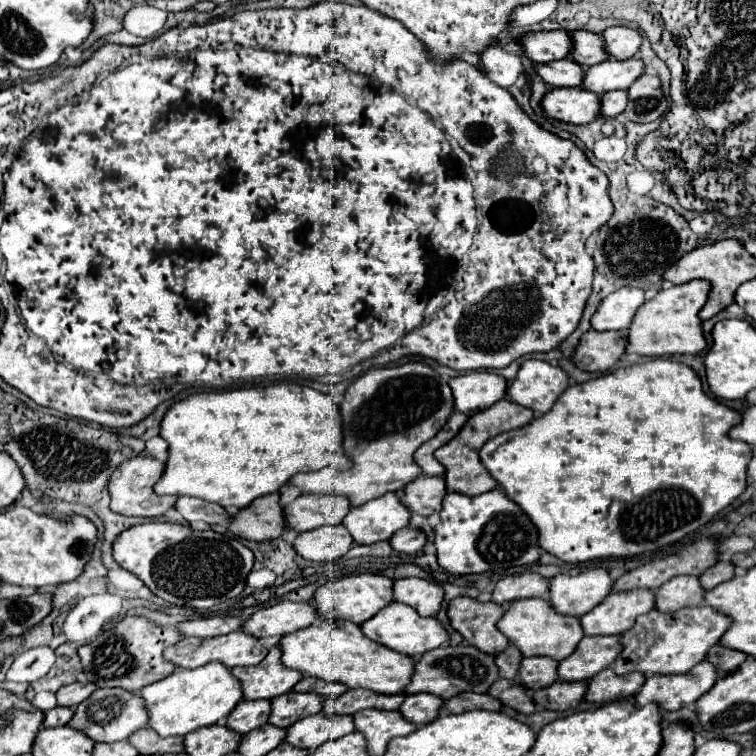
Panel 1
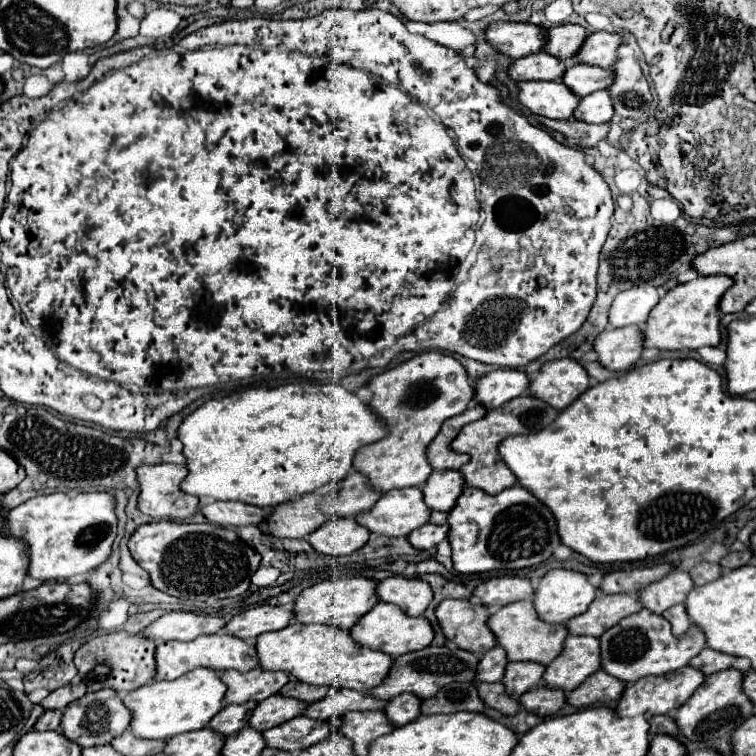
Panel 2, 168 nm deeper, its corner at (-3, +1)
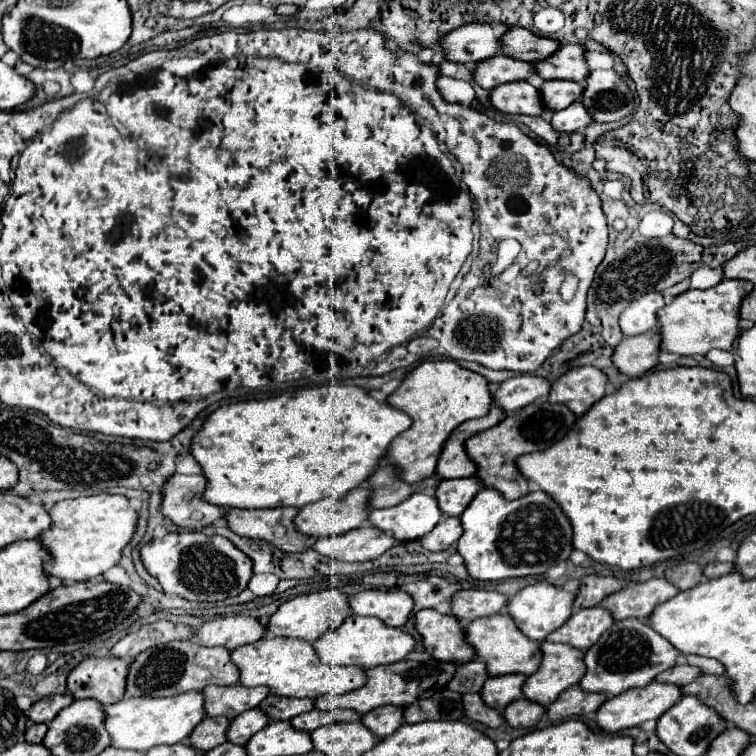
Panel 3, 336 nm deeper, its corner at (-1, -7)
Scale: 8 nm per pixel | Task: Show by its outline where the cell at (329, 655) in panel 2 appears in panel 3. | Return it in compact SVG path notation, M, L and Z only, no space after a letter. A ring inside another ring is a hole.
M265 637L251 645L243 645L231 653L231 661L241 671L241 685L257 687L267 685L271 693L283 697L311 697L317 699L321 695L333 693L343 695L357 691L357 687L365 685L365 669L351 665L325 665L319 663L315 649L311 643L303 643L303 639L279 639Z

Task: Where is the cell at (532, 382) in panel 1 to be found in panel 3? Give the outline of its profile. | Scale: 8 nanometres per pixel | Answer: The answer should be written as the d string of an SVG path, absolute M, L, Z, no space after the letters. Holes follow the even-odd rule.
M575 367L563 373L551 383L549 403L567 405L577 417L581 417L593 403L605 395L607 377L597 367Z

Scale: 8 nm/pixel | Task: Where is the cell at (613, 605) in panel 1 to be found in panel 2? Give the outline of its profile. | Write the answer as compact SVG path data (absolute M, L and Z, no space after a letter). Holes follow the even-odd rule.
M597 595L589 609L565 623L569 635L591 635L601 637L603 631L619 623L623 617L629 617L641 609L637 595Z

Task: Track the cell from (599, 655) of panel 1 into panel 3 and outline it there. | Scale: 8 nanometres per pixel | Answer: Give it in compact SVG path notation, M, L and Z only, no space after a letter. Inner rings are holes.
M549 641L541 643L543 661L537 673L533 673L525 685L523 695L535 703L551 705L565 689L579 683L583 677L583 651L571 645L555 645Z

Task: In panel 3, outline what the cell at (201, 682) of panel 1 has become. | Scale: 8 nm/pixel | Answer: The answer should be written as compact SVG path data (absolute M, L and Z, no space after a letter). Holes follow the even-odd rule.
M189 691L175 697L125 697L119 703L107 705L107 731L111 745L119 749L149 751L155 745L175 745L191 735L205 719L205 699L201 691Z

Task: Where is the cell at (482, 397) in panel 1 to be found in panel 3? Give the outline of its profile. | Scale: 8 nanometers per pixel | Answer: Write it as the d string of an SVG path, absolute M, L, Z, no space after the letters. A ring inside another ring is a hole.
M517 375L499 385L493 393L493 401L505 413L515 413L521 407L533 403L537 397L549 393L549 381L539 375Z

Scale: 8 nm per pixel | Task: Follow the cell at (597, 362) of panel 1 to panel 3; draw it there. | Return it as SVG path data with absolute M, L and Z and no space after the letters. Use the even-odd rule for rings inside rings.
M647 331L643 335L625 337L619 347L615 347L615 355L611 355L611 361L621 373L629 377L639 377L657 367L657 355L659 333Z

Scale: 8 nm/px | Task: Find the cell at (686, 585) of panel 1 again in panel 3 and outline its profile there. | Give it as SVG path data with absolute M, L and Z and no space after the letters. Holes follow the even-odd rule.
M649 579L645 583L629 585L627 589L609 595L603 599L601 607L609 609L615 619L627 619L627 617L639 617L647 619L655 611L657 605L673 599L679 593L677 587L671 587L667 579Z

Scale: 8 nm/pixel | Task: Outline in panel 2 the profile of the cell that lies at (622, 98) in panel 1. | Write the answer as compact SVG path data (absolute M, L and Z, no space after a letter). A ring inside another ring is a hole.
M595 91L593 95L585 95L579 99L579 105L573 111L573 117L585 123L607 123L613 117L613 103L609 99L609 93Z

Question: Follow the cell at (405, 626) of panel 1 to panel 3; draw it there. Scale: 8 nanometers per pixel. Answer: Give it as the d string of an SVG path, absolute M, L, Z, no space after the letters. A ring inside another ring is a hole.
M359 615L347 617L341 627L327 631L323 637L319 637L313 643L317 655L323 663L361 665L365 669L403 661L407 657L407 653L411 653L415 649L415 645L417 645L417 641L407 631L403 631L399 627L387 627L381 619L359 617Z

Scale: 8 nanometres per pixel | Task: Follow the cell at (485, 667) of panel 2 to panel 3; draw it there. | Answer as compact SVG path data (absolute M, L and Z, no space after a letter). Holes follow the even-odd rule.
M473 659L469 663L463 663L457 667L455 679L449 683L449 689L457 693L479 693L483 683L489 679L487 665L481 659ZM479 687L479 689L477 689Z

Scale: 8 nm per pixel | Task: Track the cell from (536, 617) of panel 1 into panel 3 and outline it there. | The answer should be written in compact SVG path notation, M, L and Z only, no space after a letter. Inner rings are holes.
M499 613L491 617L475 619L467 629L467 641L475 647L477 655L487 663L487 671L491 677L507 675L507 673L523 673L533 675L539 669L541 663L541 643L535 643L533 639L527 639L517 627L515 621L511 621L511 615Z

